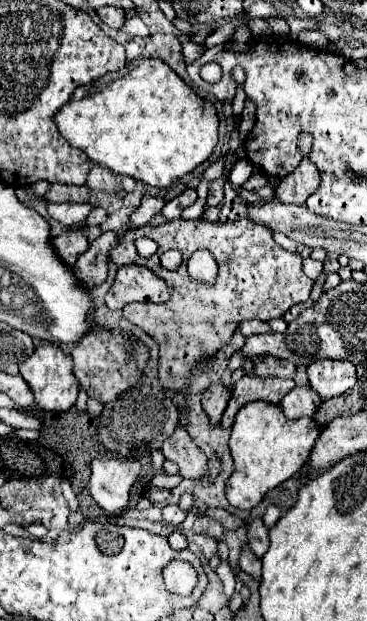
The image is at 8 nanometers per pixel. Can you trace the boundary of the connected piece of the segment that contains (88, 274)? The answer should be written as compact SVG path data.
M107 230L107 232L103 232L97 240L91 242L89 250L87 250L83 256L79 256L79 260L75 262L73 268L75 268L77 278L79 278L87 288L99 286L99 284L103 284L103 282L107 280L109 254L111 254L111 250L119 244L121 238L123 238L123 234L119 234L119 232L115 234L113 230Z

